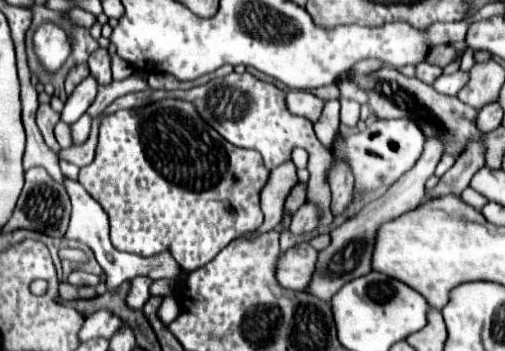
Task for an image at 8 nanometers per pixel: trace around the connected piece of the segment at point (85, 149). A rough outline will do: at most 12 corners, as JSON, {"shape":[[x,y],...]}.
{"shape":[[102,116],[92,120],[90,138],[82,146],[58,152],[60,160],[88,166],[94,158],[98,124]]}

